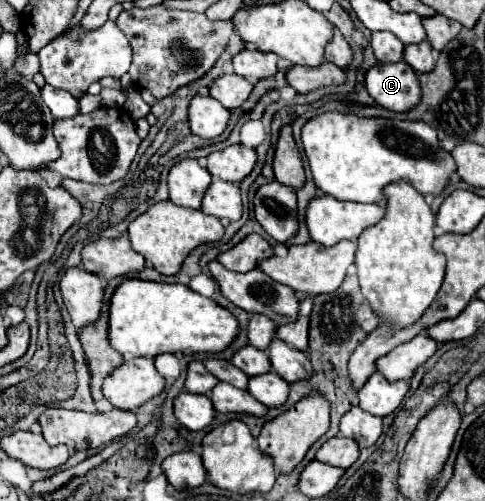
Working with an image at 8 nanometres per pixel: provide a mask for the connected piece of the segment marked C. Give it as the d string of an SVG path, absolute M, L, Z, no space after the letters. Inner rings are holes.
M375 62L365 72L365 88L369 96L383 108L405 112L417 106L421 98L415 70L401 62Z

